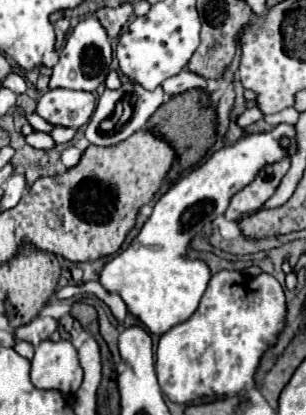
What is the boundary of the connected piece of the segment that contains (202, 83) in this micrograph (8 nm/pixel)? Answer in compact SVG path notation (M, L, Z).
M185 68L185 70L181 70L179 74L167 78L167 80L161 84L161 88L165 90L165 94L175 96L175 94L181 94L181 92L187 92L187 90L193 90L193 88L205 90L205 88L207 88L207 80L201 78L201 76L195 74L195 72L189 72L189 70Z

